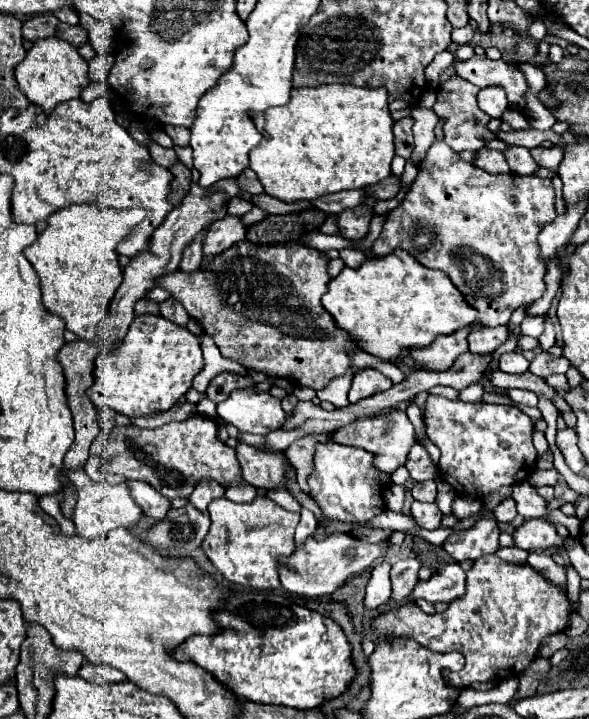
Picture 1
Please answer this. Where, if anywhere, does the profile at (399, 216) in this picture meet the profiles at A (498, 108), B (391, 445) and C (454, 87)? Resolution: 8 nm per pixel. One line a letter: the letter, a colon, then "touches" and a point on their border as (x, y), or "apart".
A: apart
B: apart
C: touches (449, 146)

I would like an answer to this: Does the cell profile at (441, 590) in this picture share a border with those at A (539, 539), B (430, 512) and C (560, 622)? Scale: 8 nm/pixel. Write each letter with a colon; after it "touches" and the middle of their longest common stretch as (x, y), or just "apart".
A: apart
B: apart
C: touches (465, 590)

